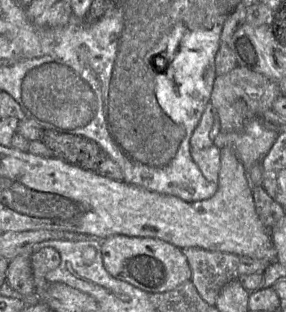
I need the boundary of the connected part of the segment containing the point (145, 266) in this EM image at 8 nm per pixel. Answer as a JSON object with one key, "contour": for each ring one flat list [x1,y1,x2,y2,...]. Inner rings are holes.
{"contour":[[114,235,101,242,105,269,115,278,148,293,173,290,191,280,192,272,180,248,157,238]]}

